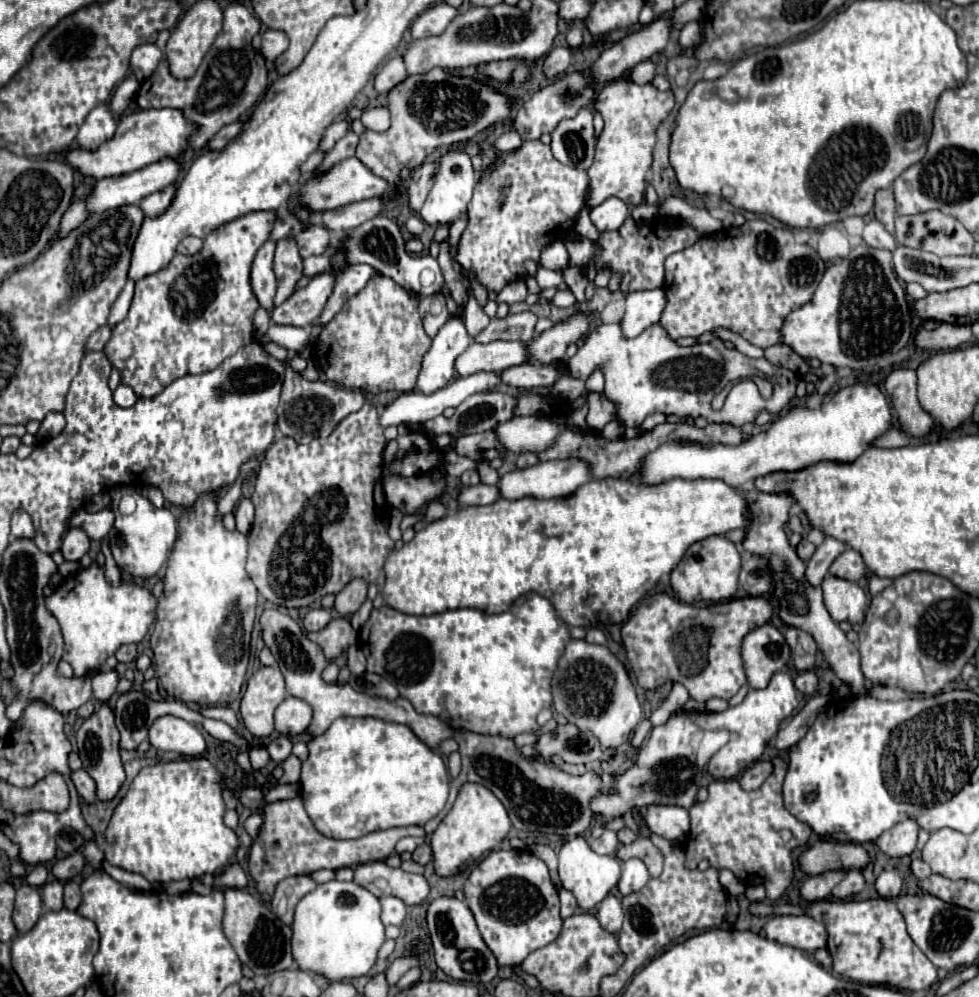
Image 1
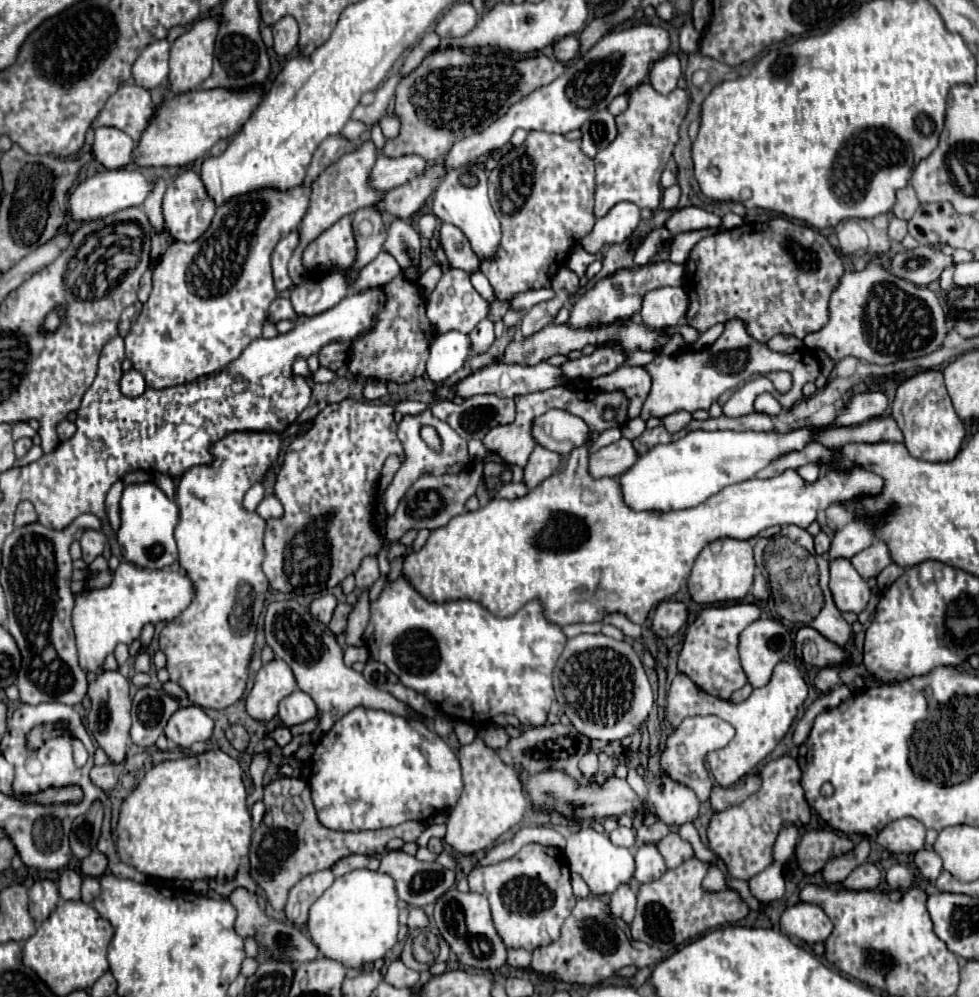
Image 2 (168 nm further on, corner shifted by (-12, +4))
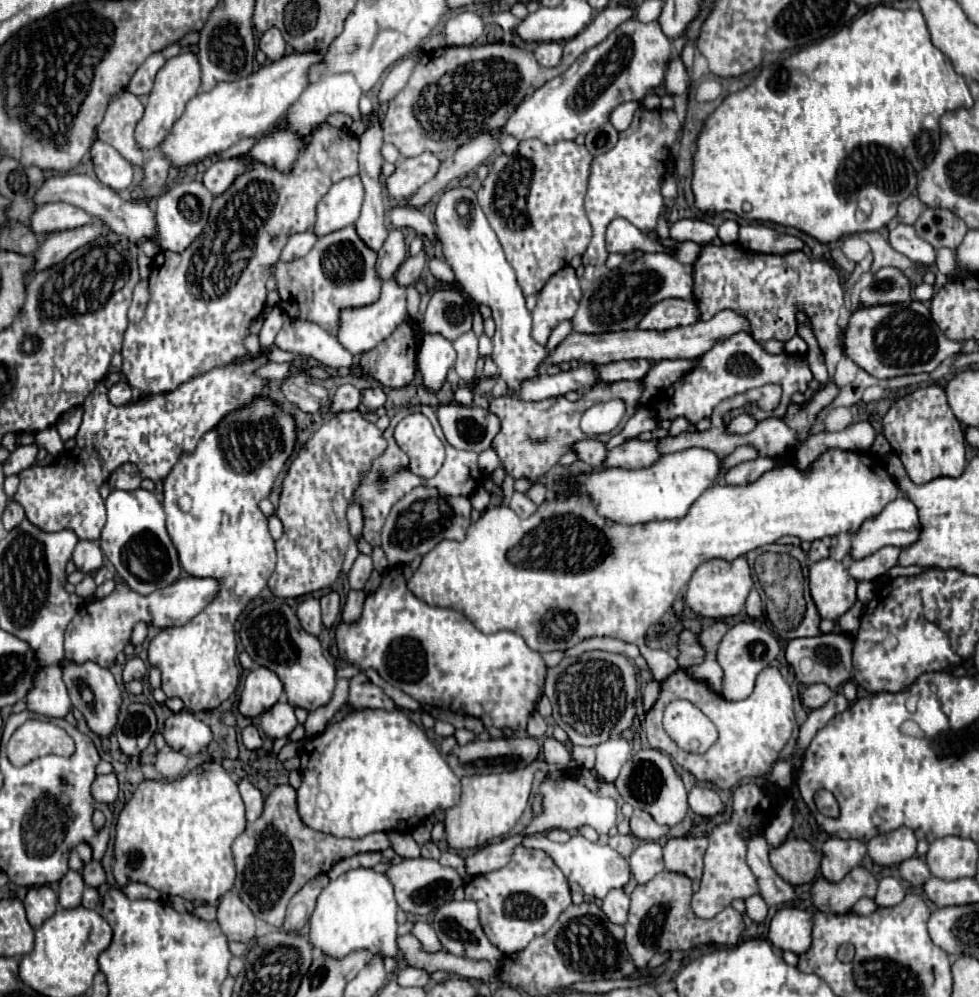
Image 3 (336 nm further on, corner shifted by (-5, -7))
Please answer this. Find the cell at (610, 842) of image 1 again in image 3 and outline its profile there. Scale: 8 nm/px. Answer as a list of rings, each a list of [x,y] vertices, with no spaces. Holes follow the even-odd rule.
[[[615,833],[615,835],[611,835],[609,845],[611,845],[617,853],[621,853],[623,857],[629,857],[631,851],[635,849],[635,839],[633,839],[633,835],[619,835],[619,833]]]

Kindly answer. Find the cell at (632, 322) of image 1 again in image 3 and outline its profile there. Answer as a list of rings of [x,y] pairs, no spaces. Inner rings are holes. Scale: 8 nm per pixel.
[[[665,299],[659,301],[651,311],[641,319],[639,329],[657,329],[665,331],[671,327],[691,325],[699,321],[699,309],[693,301],[683,299]]]

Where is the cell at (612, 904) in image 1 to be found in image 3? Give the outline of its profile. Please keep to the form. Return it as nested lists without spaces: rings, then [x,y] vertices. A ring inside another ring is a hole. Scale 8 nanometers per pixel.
[[[623,889],[609,891],[601,905],[603,913],[609,917],[611,923],[625,925],[627,923],[627,911],[629,911],[629,897],[623,893]]]

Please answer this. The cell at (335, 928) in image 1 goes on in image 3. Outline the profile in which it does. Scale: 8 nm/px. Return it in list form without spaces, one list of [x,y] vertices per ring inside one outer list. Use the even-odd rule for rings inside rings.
[[[353,869],[343,873],[341,877],[337,877],[335,881],[331,881],[319,895],[317,899],[317,907],[309,919],[309,939],[313,947],[319,947],[325,955],[331,955],[335,959],[345,957],[351,951],[357,949],[369,949],[375,955],[383,955],[383,957],[395,957],[397,955],[397,903],[395,903],[395,895],[393,895],[393,885],[389,881],[389,877],[385,873],[377,873],[375,869]]]

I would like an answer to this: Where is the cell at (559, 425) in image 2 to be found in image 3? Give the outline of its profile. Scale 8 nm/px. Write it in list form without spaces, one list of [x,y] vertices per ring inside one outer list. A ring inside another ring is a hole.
[[[585,439],[585,441],[575,443],[575,451],[579,453],[579,459],[591,465],[593,469],[601,467],[607,457],[607,445],[597,439]]]

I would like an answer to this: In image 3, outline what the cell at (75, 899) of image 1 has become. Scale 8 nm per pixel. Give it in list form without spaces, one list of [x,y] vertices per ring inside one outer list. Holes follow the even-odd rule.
[[[85,887],[85,893],[83,893],[83,907],[87,909],[99,909],[101,905],[101,897],[99,897],[99,891],[93,889],[93,887]]]

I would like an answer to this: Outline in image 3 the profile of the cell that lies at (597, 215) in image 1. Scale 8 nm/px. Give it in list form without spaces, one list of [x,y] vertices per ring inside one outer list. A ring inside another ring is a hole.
[[[613,219],[607,227],[607,251],[609,253],[631,253],[631,251],[667,251],[663,245],[657,247],[653,239],[649,239],[641,229],[637,229],[627,219]]]

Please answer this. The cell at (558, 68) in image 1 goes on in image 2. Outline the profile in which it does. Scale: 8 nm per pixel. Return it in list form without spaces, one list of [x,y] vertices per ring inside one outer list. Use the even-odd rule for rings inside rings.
[[[566,36],[554,44],[554,56],[560,62],[570,62],[578,56],[578,48],[580,48],[580,42],[574,36]]]

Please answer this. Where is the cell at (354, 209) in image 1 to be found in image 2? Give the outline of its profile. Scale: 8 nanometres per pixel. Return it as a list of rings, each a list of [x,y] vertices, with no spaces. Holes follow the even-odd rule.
[[[434,164],[422,176],[416,176],[414,180],[406,182],[404,186],[388,190],[384,198],[376,204],[376,208],[396,218],[410,218],[412,214],[418,212],[424,200],[438,188],[444,176],[446,176],[444,164]]]

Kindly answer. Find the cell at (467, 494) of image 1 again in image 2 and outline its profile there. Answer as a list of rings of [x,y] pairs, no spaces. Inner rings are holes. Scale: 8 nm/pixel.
[[[508,482],[508,484],[502,484],[500,490],[496,492],[496,498],[518,498],[518,496],[524,496],[528,492],[528,488],[524,484],[516,484],[516,482]]]

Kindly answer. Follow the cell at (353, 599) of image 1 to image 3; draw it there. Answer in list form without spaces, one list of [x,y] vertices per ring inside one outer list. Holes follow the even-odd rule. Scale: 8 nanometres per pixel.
[[[359,553],[359,557],[355,559],[355,563],[353,563],[351,571],[349,571],[349,583],[351,583],[351,589],[363,589],[363,585],[365,585],[365,581],[369,579],[371,571],[373,571],[371,557]]]

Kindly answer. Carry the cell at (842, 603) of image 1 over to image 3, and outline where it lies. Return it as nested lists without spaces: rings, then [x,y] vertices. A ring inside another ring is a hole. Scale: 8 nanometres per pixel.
[[[833,559],[809,563],[809,591],[823,619],[839,619],[853,607],[857,595],[857,581],[849,575],[847,567]]]

